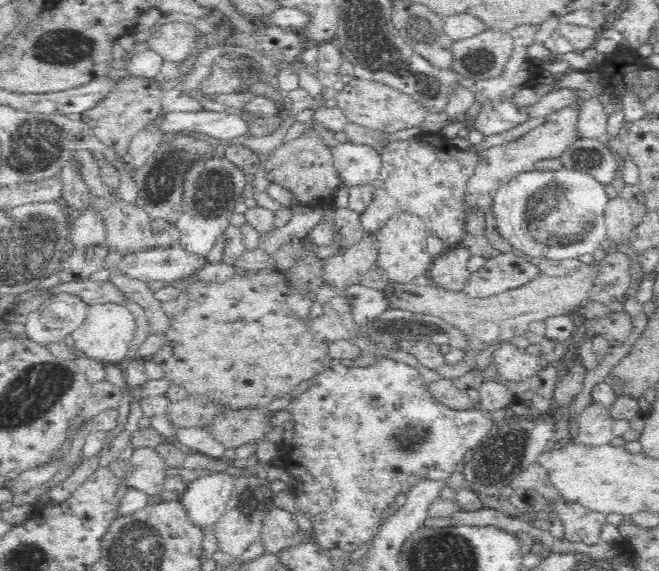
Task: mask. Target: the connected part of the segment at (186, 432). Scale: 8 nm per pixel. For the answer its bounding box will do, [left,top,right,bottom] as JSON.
[174,427,226,460]

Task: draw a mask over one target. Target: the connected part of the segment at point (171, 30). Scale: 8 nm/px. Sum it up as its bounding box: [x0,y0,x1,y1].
[148,22,199,63]

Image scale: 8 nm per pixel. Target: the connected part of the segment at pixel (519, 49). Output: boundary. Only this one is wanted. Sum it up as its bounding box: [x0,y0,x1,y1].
[459,25,539,136]

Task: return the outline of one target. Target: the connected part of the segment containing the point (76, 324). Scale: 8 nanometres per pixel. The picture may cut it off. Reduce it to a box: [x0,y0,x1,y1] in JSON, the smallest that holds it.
[25,292,89,344]

